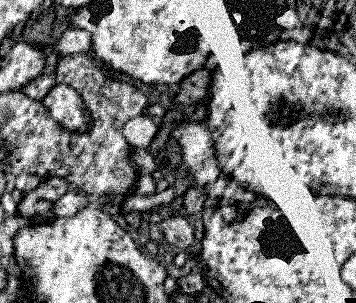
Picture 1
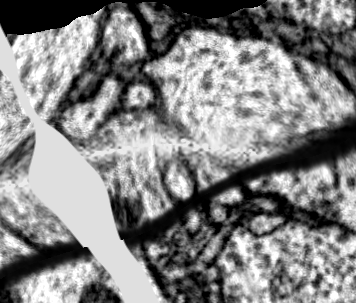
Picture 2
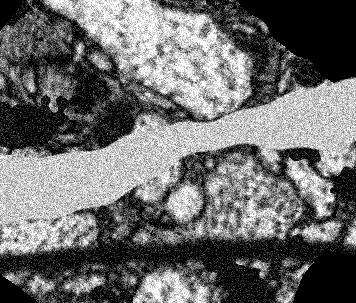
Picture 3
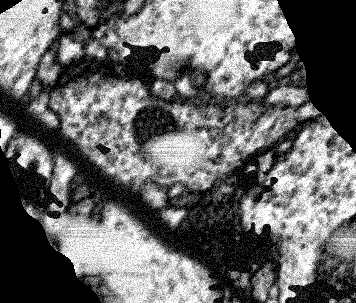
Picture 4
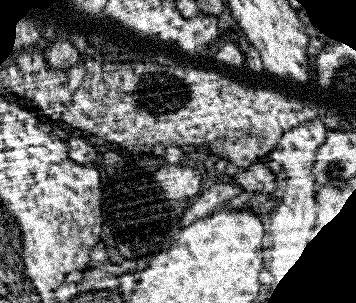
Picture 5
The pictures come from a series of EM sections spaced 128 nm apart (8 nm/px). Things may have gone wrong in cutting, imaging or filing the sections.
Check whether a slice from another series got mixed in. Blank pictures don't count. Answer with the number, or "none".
none

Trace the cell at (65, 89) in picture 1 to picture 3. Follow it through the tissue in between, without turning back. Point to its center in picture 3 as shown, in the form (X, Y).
(320, 234)

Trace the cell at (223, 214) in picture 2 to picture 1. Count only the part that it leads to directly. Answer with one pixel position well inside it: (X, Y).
(192, 200)

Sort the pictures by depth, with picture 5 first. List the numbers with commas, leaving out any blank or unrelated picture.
5, 4, 3, 2, 1

